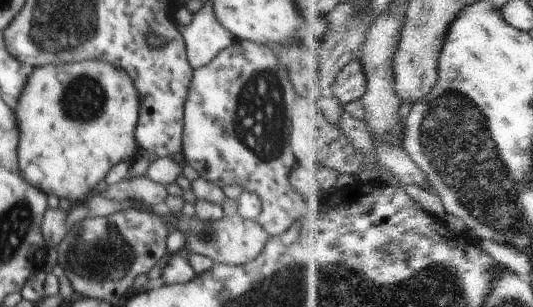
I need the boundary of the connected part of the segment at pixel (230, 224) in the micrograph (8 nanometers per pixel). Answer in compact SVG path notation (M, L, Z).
M237 213L233 216L223 216L221 219L212 222L200 222L193 218L192 221L179 224L179 227L185 230L187 239L185 247L191 253L210 258L214 265L242 266L251 264L263 251L269 238L256 220L243 219Z

